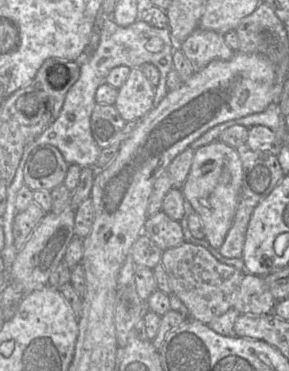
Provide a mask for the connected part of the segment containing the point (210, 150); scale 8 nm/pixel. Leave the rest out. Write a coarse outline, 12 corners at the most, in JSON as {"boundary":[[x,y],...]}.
{"boundary":[[215,141],[196,149],[180,190],[217,250],[233,225],[242,162]]}

